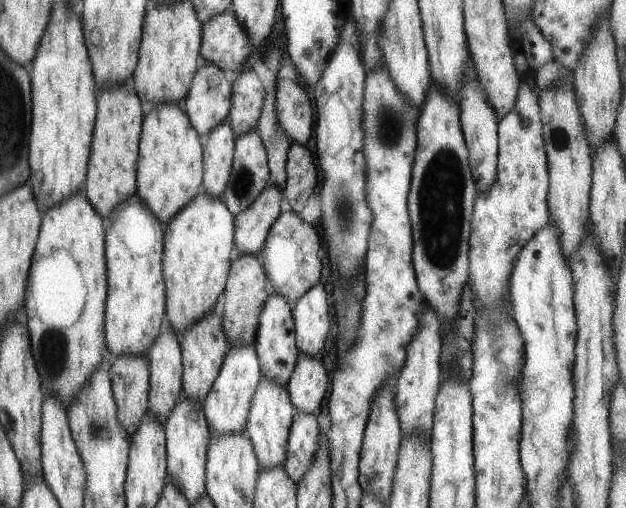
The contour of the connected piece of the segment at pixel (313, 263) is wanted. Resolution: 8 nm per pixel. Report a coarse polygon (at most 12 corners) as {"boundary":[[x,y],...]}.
{"boundary":[[293,210],[258,255],[270,292],[293,305],[319,281],[321,237]]}

